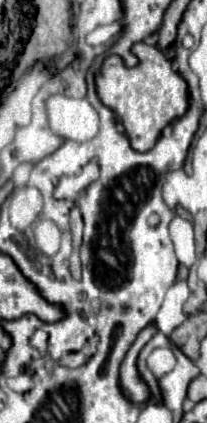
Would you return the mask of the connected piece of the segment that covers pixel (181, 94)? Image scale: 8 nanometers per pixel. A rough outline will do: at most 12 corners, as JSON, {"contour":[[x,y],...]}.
{"contour":[[139,42],[95,72],[99,100],[147,152],[185,112],[187,84]]}

